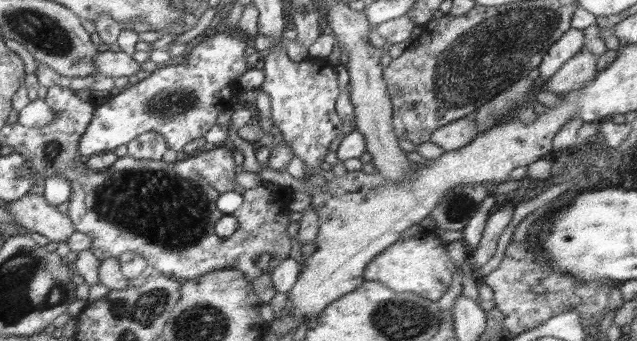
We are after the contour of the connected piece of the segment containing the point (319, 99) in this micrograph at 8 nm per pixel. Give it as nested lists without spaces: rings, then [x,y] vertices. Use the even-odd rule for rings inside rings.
[[[277,41],[271,47],[278,44],[283,49],[277,49],[260,60],[259,67],[265,73],[261,88],[270,96],[273,124],[280,130],[283,140],[306,166],[317,167],[324,162],[332,140],[344,130],[344,123],[334,108],[340,94],[335,61],[309,56],[298,64],[288,57],[282,42]]]

